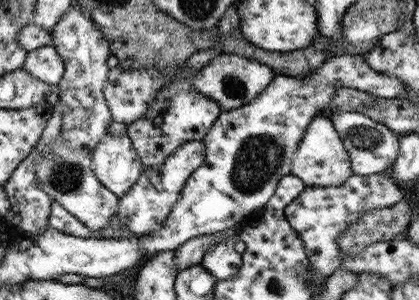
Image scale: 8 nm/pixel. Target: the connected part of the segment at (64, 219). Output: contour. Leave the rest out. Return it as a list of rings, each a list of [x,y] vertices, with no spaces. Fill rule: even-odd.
[[[52,200],[51,213],[49,213],[49,227],[56,229],[60,232],[65,232],[67,235],[74,235],[84,238],[97,238],[97,239],[113,239],[113,238],[135,238],[136,235],[125,227],[125,224],[120,221],[119,228],[115,230],[110,224],[105,229],[99,231],[91,231],[87,229],[76,217],[69,214],[59,203]]]

